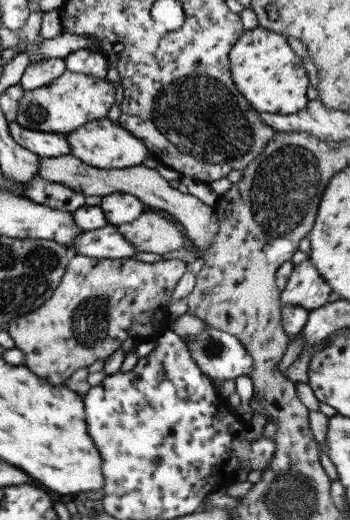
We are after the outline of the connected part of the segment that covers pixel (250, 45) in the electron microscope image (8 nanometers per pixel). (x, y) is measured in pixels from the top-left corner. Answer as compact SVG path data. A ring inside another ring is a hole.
M260 26L244 31L228 53L230 78L238 92L258 112L292 114L308 103L308 76L302 60L288 47L283 35Z

